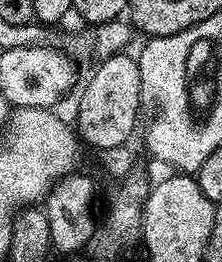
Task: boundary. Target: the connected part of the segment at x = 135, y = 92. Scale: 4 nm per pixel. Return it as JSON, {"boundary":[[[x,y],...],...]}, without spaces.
{"boundary":[[[122,52],[103,58],[80,97],[80,110],[76,113],[74,125],[83,142],[93,145],[96,151],[128,145],[136,129],[136,116],[142,113],[140,63],[135,56],[128,56],[127,52]]]}

